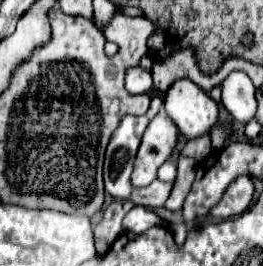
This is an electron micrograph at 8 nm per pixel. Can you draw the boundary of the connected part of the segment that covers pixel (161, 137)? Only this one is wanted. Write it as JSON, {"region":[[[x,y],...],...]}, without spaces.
{"region":[[[164,110],[158,112],[150,120],[150,124],[144,132],[138,156],[136,156],[134,172],[132,172],[134,186],[148,186],[156,178],[158,168],[174,152],[178,136],[180,136],[178,126],[174,126],[172,118],[168,118],[168,114]]]}

